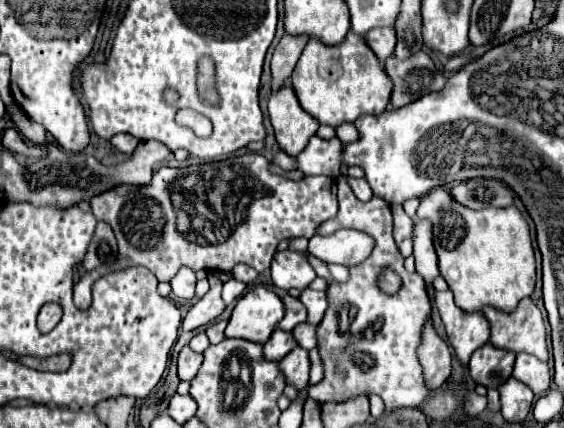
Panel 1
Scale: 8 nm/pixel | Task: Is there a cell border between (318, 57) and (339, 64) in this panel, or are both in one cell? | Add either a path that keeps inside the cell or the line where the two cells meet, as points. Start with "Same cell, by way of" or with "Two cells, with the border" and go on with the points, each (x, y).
Same cell, by way of (328, 62)

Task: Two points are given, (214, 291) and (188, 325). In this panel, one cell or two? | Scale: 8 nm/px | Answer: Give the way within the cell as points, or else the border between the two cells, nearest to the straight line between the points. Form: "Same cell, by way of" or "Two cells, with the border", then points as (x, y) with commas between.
Same cell, by way of (200, 307)

